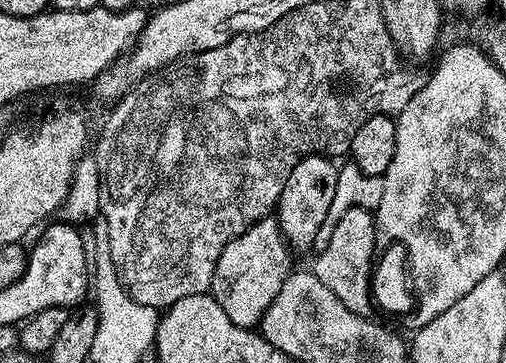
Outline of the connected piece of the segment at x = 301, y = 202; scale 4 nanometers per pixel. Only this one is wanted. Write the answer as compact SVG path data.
M312 153L309 157L305 157L299 165L292 167L292 175L280 195L276 213L289 244L295 250L310 248L313 250L315 248L314 240L318 236L320 236L319 238L323 236L324 230L331 220L330 213L332 214L334 209L334 200L340 191L338 169L334 165L337 164L331 158L321 153Z

